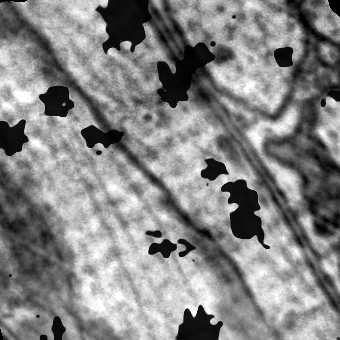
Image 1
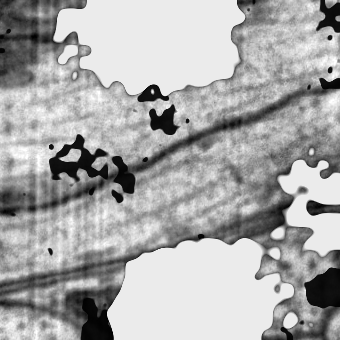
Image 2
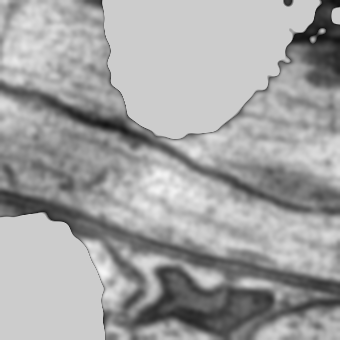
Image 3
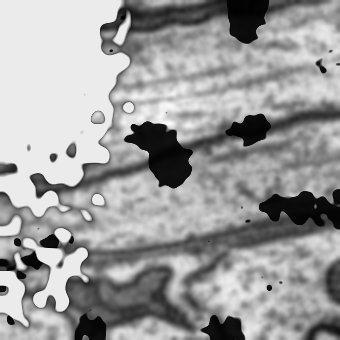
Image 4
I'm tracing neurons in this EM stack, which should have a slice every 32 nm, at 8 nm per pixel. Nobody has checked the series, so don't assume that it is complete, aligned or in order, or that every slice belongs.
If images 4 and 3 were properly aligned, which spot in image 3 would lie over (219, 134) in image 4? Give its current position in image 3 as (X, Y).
(125, 128)

